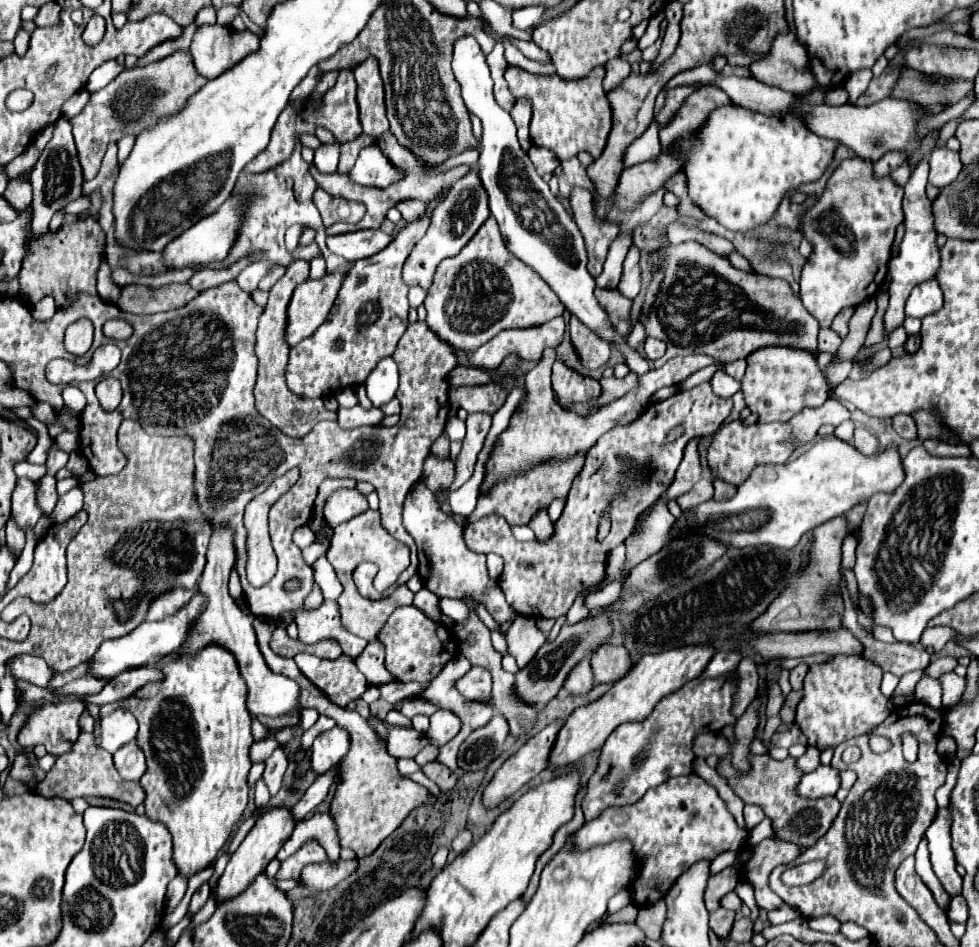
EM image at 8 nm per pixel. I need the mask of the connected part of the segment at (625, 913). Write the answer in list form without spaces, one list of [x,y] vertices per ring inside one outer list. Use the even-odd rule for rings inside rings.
[[[629,904],[629,906],[625,906],[623,910],[619,910],[619,912],[615,912],[615,914],[607,914],[607,916],[599,922],[599,926],[605,926],[605,924],[609,924],[609,922],[633,922],[635,916],[637,916],[637,908],[635,908],[633,904]]]

